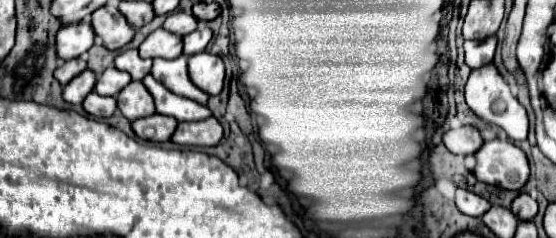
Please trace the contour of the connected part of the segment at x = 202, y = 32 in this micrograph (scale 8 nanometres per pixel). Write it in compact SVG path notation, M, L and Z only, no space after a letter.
M198 26L194 32L184 36L184 54L192 56L204 52L210 40L212 40L212 30L208 26Z

